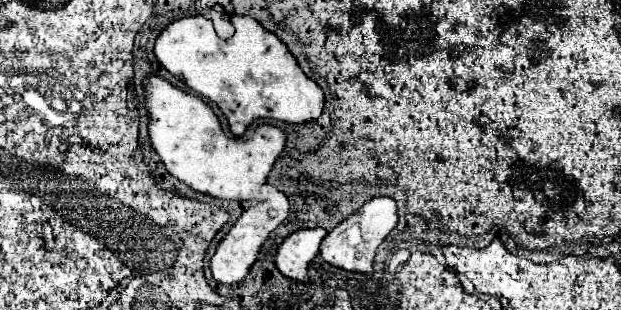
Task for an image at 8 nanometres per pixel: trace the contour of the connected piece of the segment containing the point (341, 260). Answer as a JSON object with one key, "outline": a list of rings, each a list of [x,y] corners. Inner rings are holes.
{"outline":[[[372,196],[364,202],[364,208],[356,210],[352,216],[342,220],[336,228],[332,228],[326,238],[320,244],[320,256],[338,268],[352,270],[352,272],[370,272],[376,248],[380,242],[390,234],[390,230],[396,226],[398,214],[396,214],[396,202],[390,196]]]}

